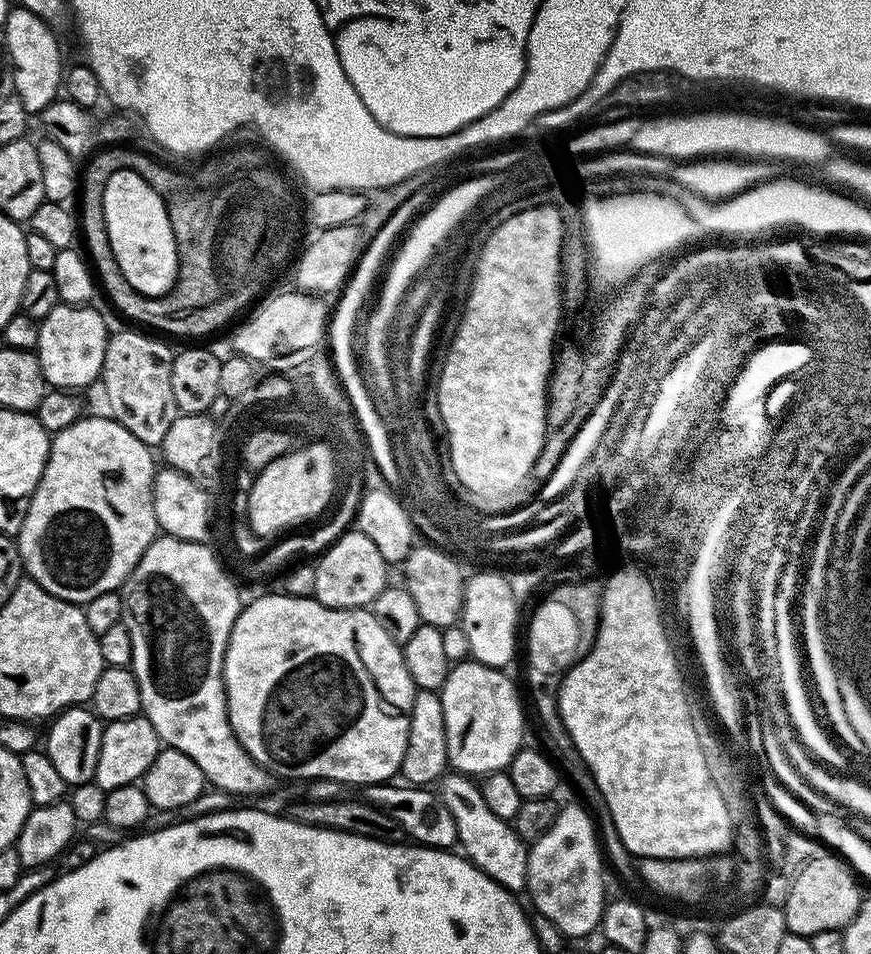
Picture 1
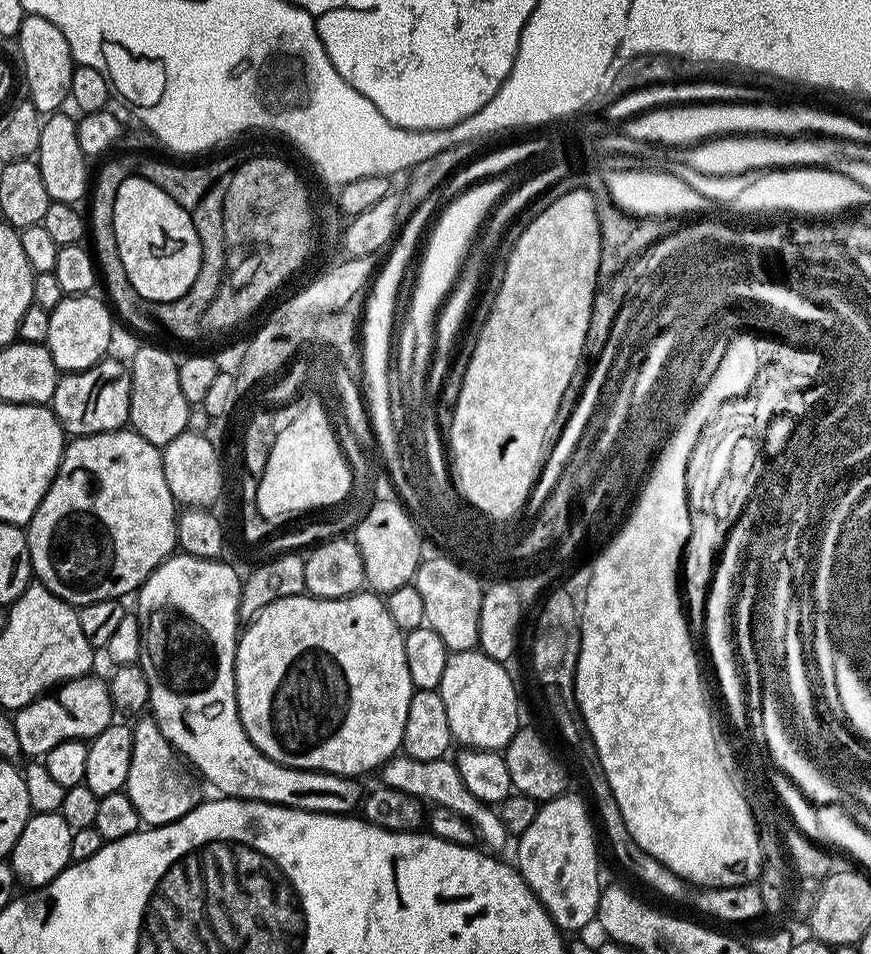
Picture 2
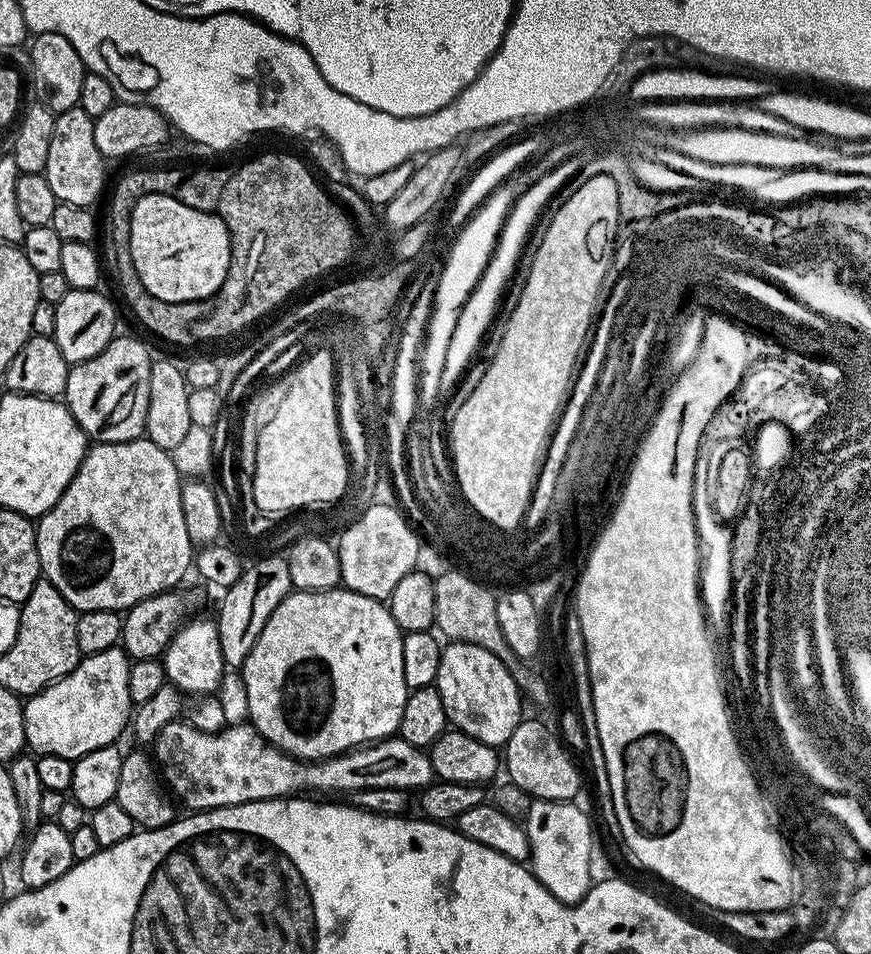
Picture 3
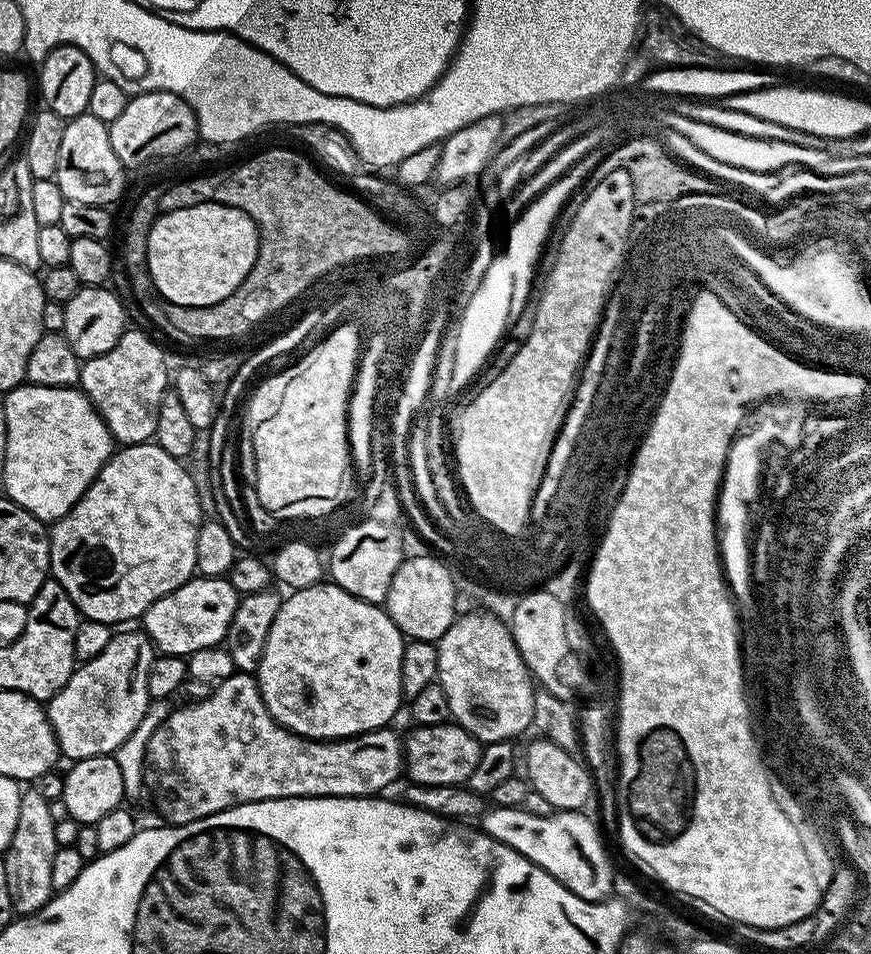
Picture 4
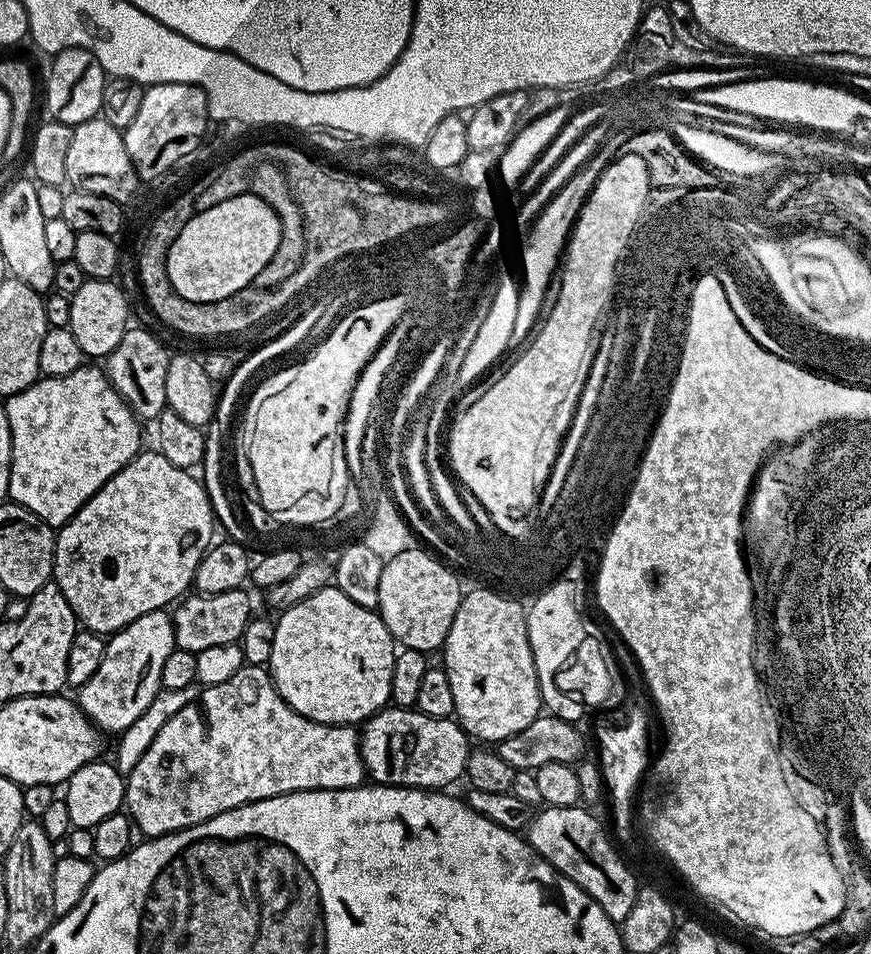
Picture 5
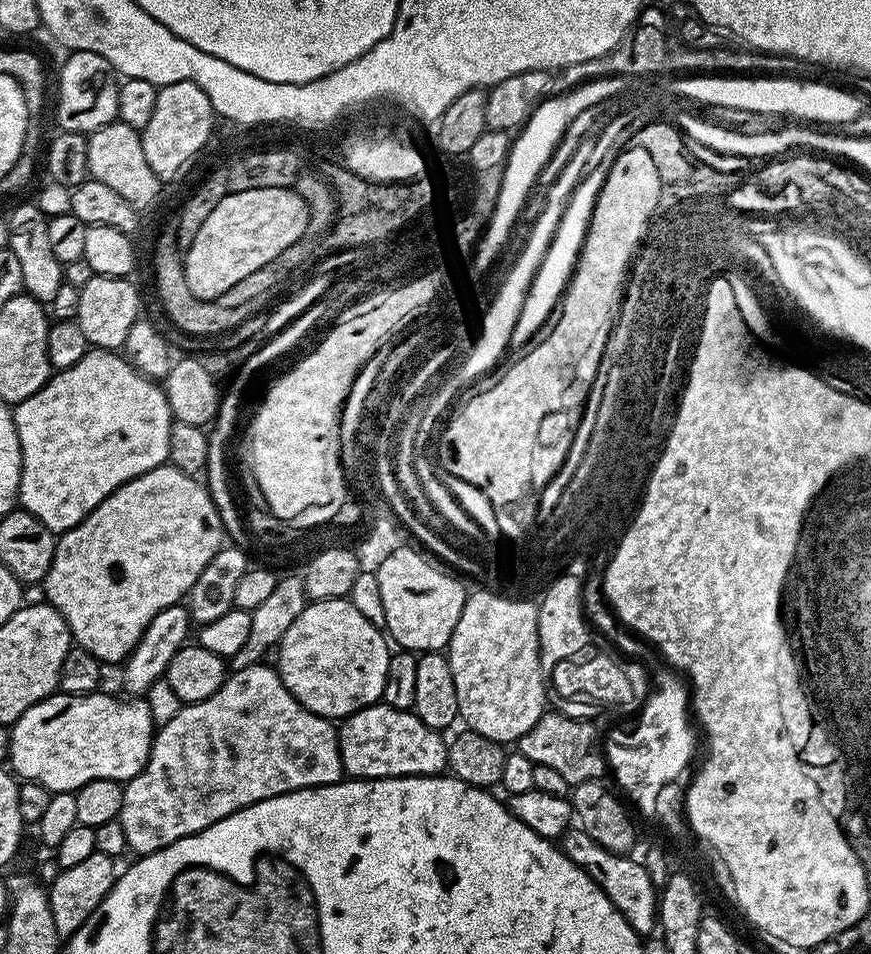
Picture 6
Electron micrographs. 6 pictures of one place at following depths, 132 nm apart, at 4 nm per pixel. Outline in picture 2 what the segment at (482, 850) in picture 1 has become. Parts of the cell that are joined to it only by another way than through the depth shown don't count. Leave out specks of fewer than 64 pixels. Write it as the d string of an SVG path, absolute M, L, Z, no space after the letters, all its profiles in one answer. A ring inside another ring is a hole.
M397 754L379 769L378 776L384 779L381 781L385 788L402 790L406 794L415 796L421 802L427 802L437 808L445 808L448 812L461 816L476 829L477 837L482 844L484 840L483 847L489 853L500 854L500 851L507 846L508 840L510 841L510 834L500 821L499 811L495 807L483 804L481 800L474 798L474 794L470 794L466 782L462 782L462 774L458 774L456 765L451 759L422 762L418 758Z

